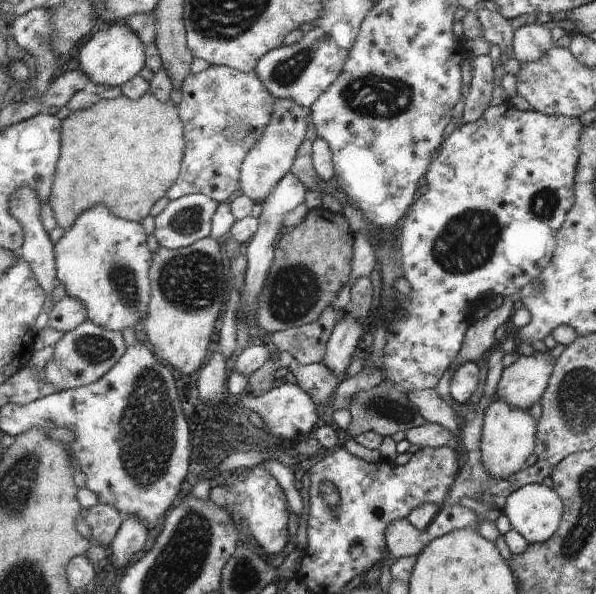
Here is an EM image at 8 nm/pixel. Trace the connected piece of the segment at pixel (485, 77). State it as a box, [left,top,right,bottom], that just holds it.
[463,55,494,123]

